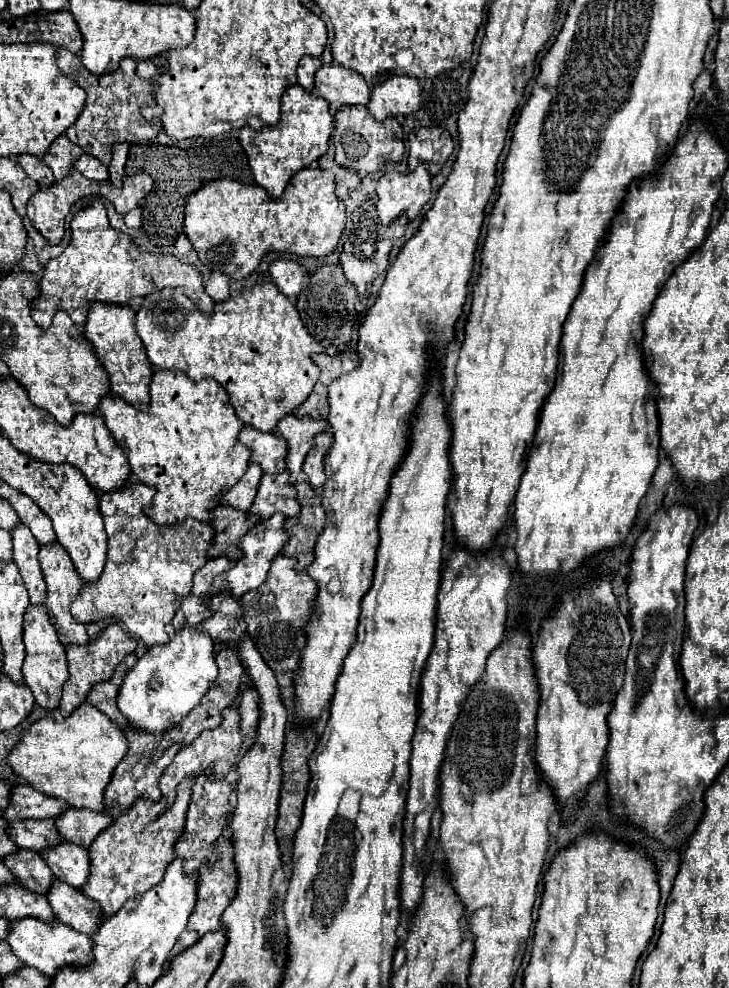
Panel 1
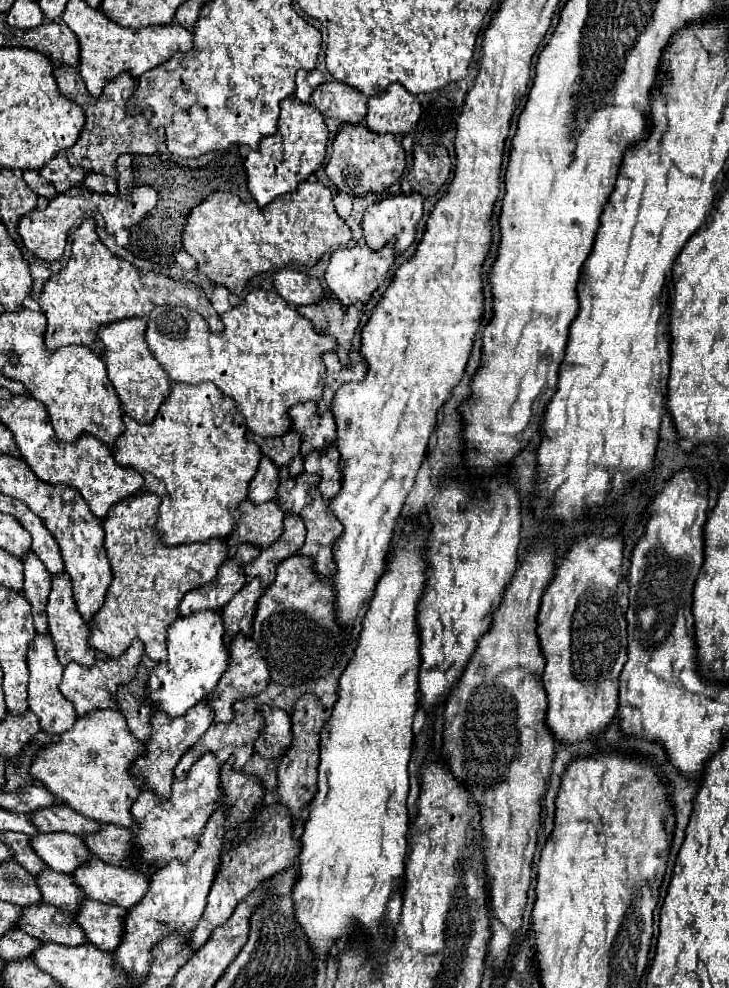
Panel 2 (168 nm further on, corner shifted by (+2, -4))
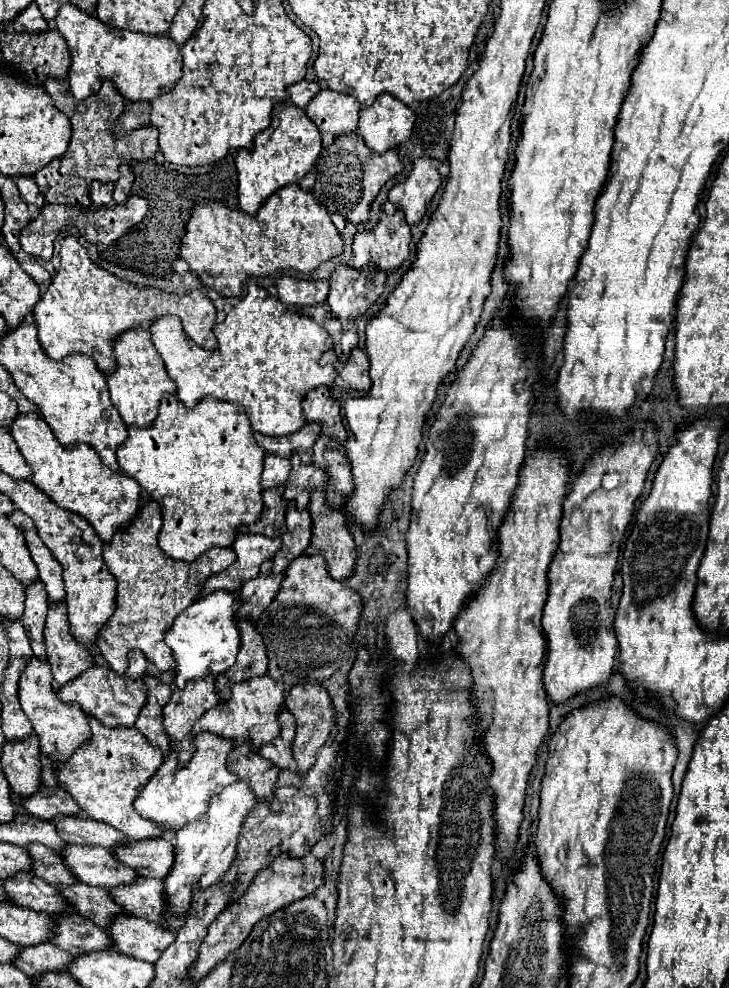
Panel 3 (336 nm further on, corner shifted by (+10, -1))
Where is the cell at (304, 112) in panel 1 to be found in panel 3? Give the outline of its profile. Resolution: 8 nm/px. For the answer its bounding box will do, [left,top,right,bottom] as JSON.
[236,102,322,216]

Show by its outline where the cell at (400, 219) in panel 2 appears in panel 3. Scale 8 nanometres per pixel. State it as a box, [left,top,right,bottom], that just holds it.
[352,210,410,278]

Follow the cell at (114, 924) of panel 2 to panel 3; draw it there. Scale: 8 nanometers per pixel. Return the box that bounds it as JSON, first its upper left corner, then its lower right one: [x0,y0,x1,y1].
[108,914,176,962]

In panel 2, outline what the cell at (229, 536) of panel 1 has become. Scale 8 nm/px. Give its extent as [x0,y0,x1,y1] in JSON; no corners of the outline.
[228,501,284,551]

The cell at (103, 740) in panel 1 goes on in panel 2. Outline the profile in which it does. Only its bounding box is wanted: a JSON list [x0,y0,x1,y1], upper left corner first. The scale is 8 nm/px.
[30,709,144,827]

